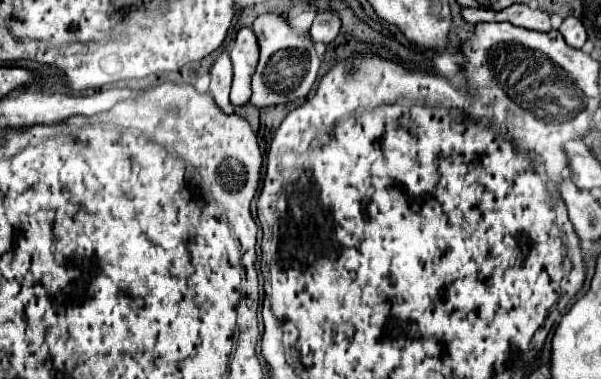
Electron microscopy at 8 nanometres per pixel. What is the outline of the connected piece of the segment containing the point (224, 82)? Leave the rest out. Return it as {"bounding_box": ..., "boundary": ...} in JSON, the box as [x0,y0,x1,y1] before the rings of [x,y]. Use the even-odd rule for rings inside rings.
{"bounding_box":[211,51,235,113],"boundary":[[[223,51],[215,65],[211,67],[211,95],[215,99],[215,103],[219,105],[219,109],[223,113],[235,113],[235,107],[231,105],[229,101],[229,89],[231,89],[231,59],[229,59],[229,53]]]}

